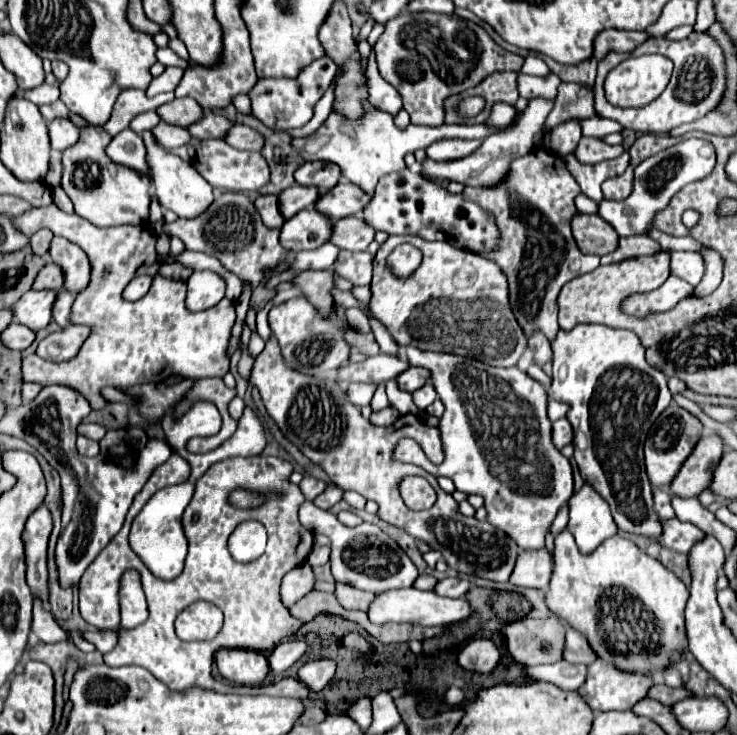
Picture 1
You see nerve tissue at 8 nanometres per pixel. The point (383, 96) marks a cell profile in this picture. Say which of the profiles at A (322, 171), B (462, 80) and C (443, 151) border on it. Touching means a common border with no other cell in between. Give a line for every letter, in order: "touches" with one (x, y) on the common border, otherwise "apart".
A: apart
B: touches (385, 79)
C: apart

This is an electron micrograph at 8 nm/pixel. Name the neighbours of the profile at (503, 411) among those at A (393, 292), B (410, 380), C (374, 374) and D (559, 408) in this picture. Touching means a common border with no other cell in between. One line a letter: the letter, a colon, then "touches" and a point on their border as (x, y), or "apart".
A: touches (461, 355)
B: touches (425, 368)
C: touches (407, 360)
D: touches (547, 411)

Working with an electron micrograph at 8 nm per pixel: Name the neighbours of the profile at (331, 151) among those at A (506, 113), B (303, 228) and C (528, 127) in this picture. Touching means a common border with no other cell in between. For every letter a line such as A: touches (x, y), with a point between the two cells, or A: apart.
A: touches (491, 126)
B: apart
C: touches (490, 134)

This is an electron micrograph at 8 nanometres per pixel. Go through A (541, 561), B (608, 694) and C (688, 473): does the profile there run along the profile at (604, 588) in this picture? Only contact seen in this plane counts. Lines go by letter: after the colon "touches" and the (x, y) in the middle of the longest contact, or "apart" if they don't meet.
A: touches (551, 573)
B: touches (624, 668)
C: apart

